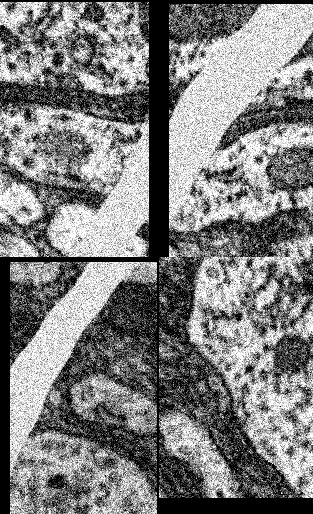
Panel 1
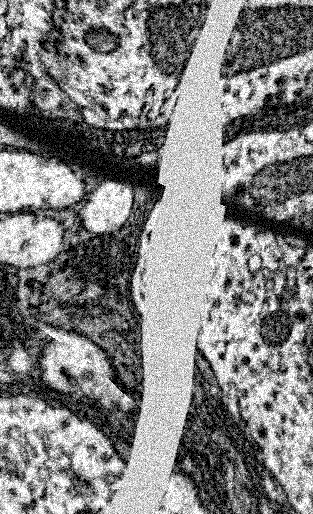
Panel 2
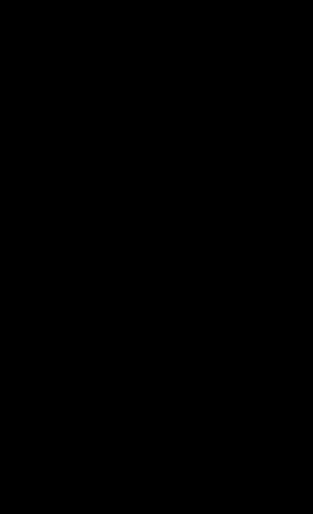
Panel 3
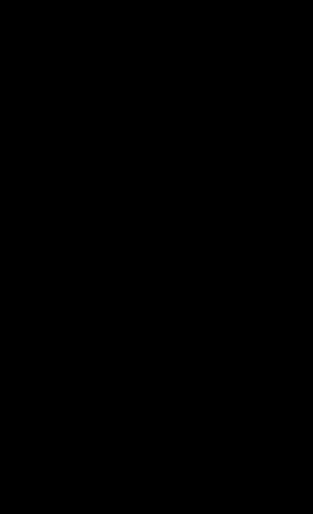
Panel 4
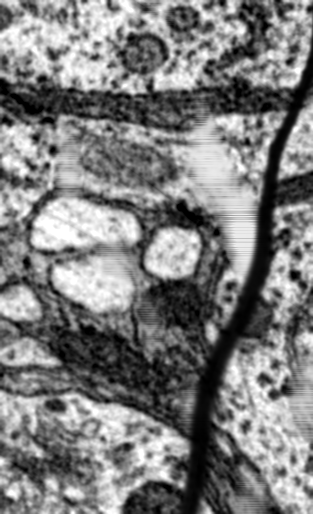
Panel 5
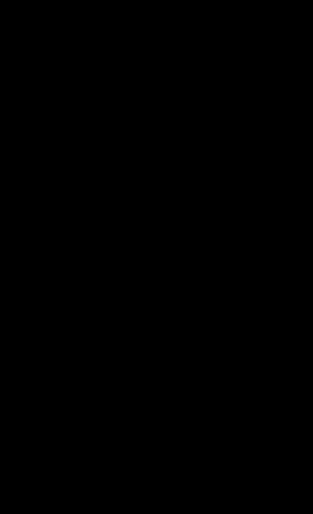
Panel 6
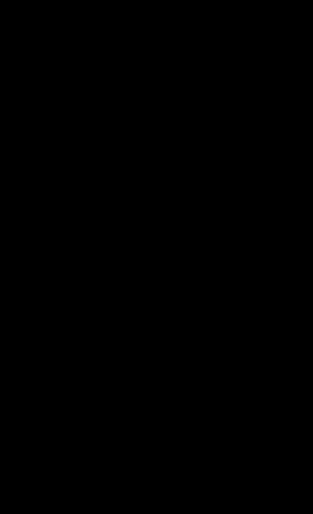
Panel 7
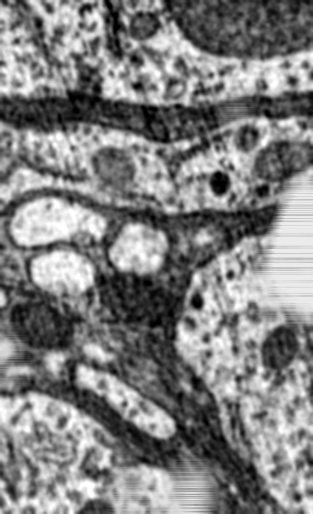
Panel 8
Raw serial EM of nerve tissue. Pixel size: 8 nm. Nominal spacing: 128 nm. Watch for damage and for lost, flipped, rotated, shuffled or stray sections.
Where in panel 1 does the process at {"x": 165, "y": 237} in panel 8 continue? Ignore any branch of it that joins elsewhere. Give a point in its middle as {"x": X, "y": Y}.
{"x": 79, "y": 231}

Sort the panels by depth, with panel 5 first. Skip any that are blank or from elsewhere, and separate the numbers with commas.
5, 8, 2, 1

